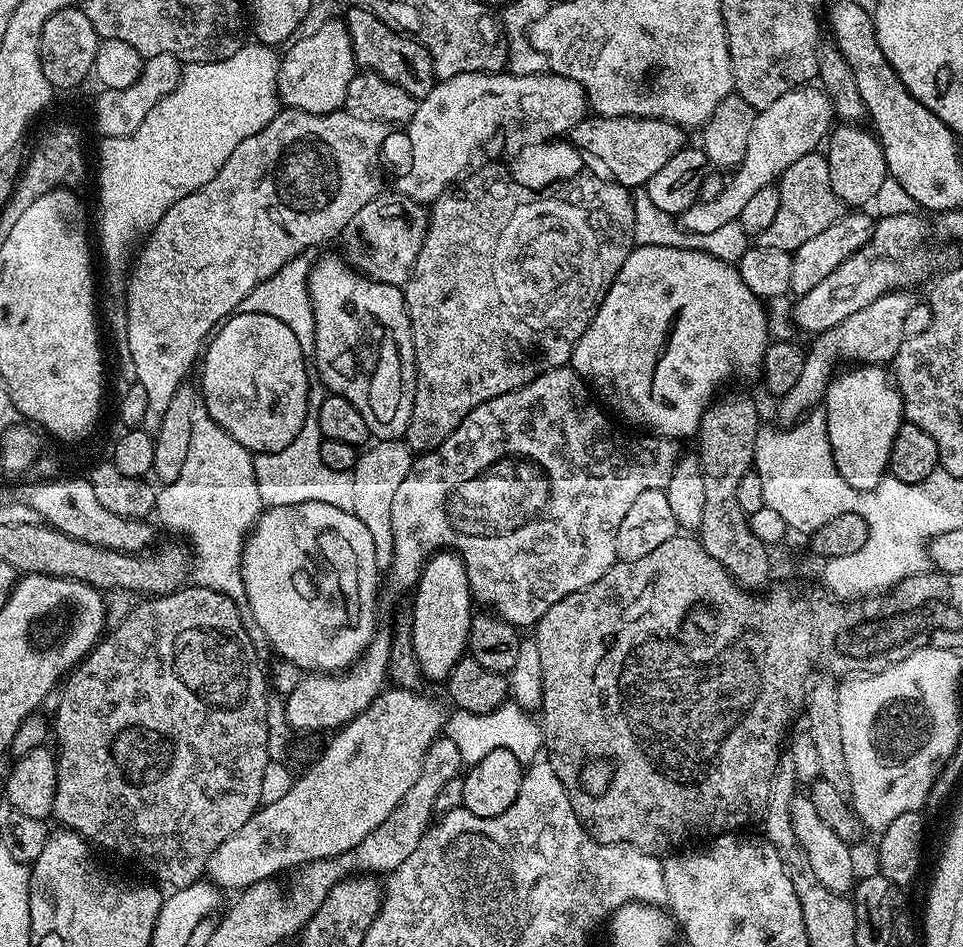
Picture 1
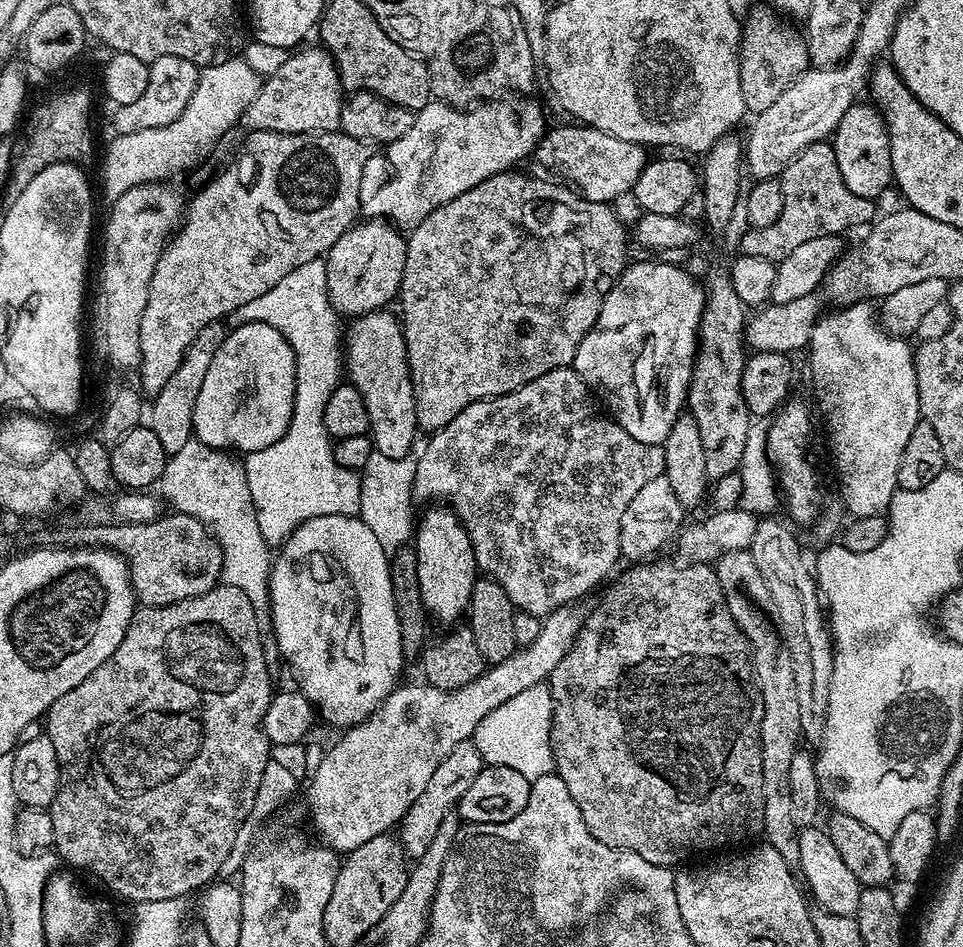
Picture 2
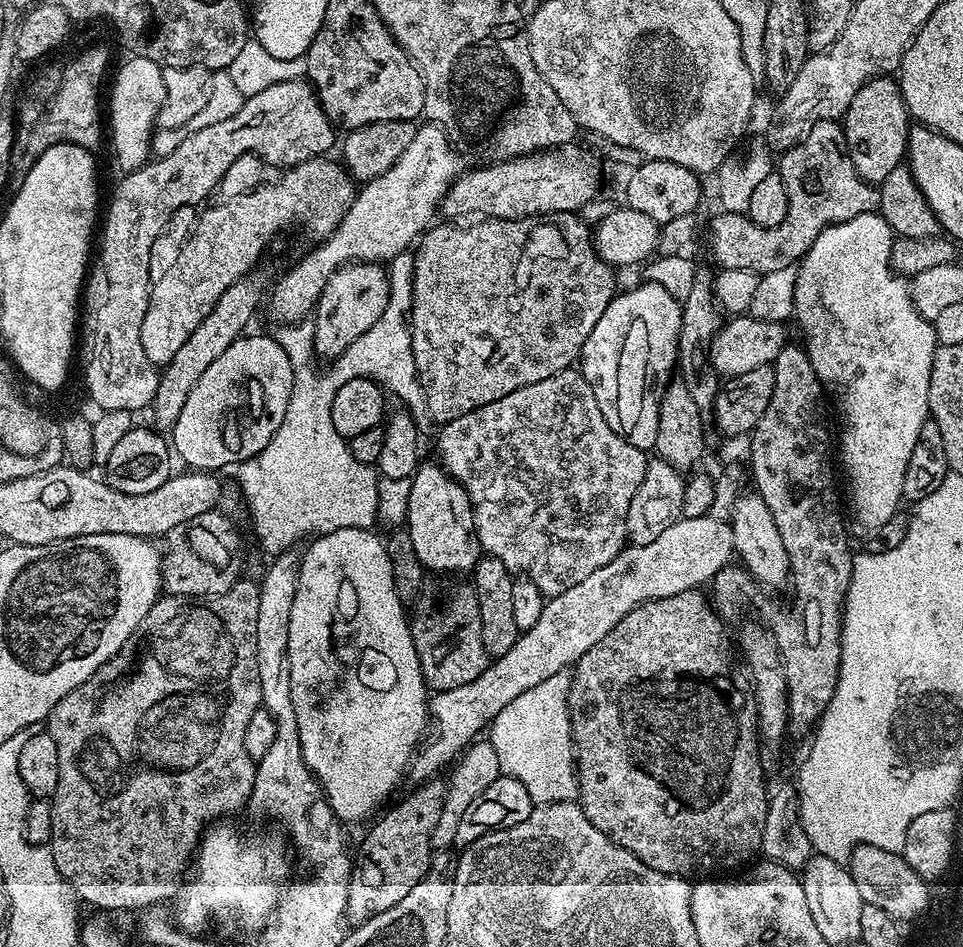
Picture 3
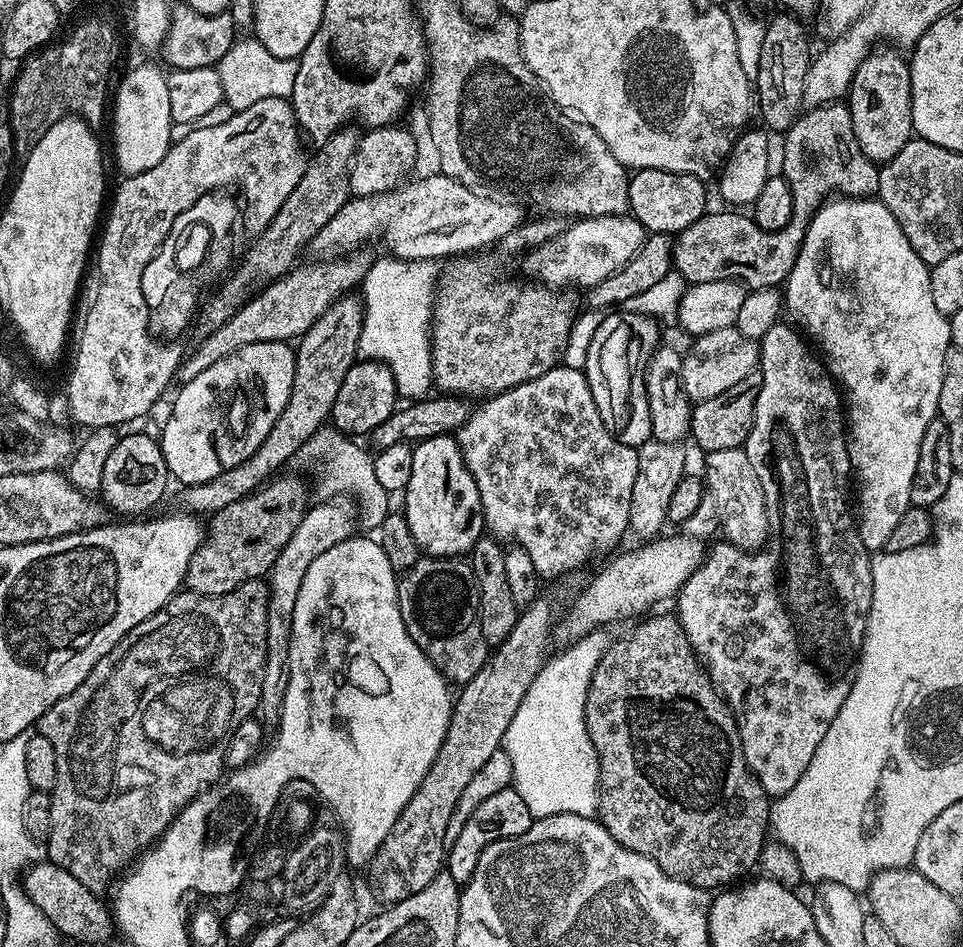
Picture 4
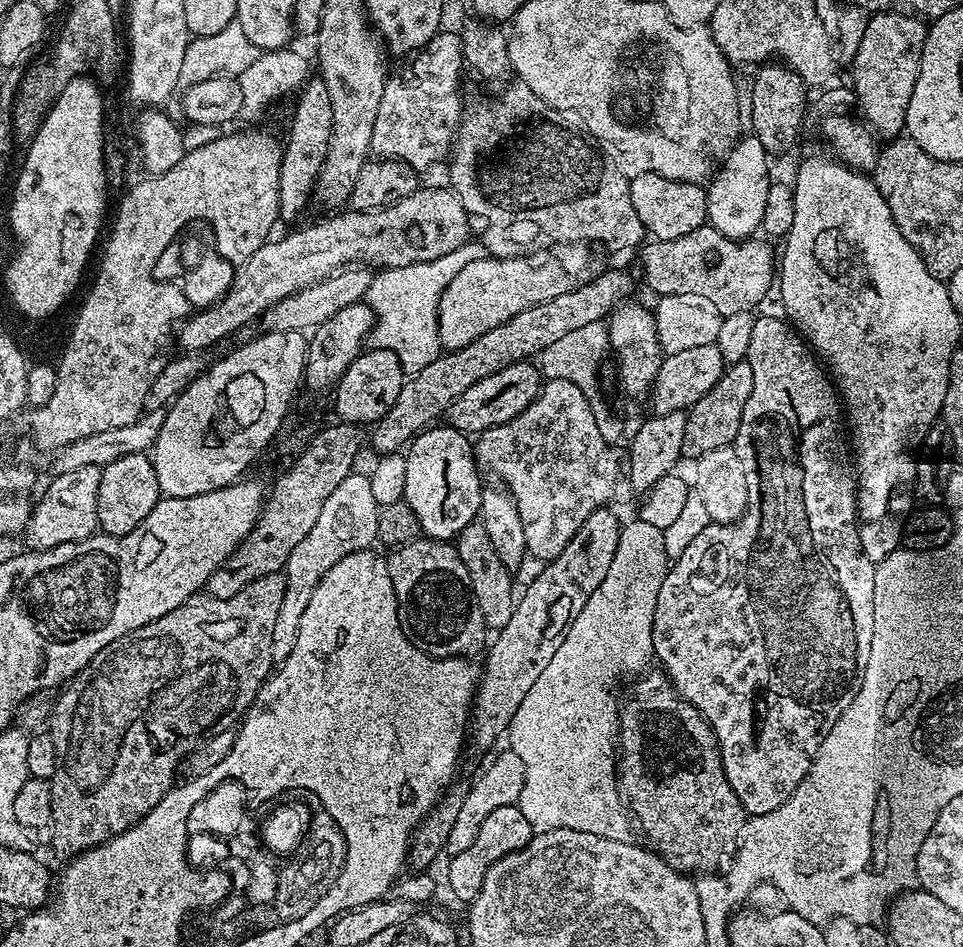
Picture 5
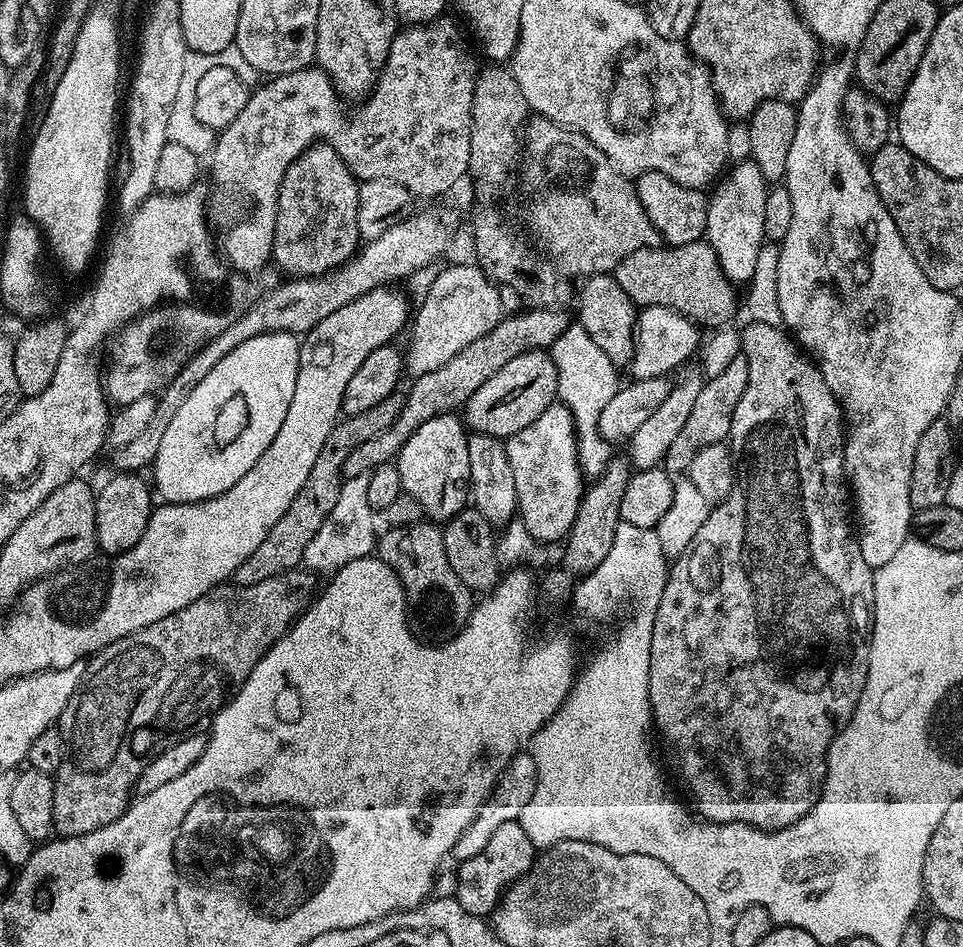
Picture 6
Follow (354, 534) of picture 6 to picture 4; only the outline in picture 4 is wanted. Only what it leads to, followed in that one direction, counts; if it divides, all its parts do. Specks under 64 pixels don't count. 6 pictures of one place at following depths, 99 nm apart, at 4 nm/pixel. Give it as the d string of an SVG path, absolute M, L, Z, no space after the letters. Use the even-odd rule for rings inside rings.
M333 496L313 503L308 512L298 522L298 530L290 534L290 542L282 546L282 554L278 554L278 562L274 562L266 579L268 582L268 609L266 610L266 666L262 674L262 698L259 711L264 712L265 721L277 719L280 707L286 694L288 681L288 651L294 626L294 602L298 602L298 590L302 590L302 578L306 578L306 570L310 570L310 562L318 558L330 546L338 546L338 542L349 540L358 528L358 513L343 496Z

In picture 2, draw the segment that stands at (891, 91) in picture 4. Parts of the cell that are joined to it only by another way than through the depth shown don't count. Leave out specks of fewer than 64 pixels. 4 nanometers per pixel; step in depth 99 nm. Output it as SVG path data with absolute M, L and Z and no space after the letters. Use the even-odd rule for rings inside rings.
M852 104L850 110L842 114L842 122L838 122L835 132L830 137L830 143L834 150L834 158L838 162L838 170L842 173L842 182L846 182L850 194L858 194L858 198L876 200L888 187L893 187L888 127L884 125L882 114L875 104Z

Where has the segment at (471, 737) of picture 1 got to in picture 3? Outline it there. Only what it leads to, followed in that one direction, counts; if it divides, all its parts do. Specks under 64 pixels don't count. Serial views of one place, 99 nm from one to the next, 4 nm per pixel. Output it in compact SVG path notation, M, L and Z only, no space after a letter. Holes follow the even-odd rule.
M562 671L546 678L546 682L538 682L538 686L530 686L530 690L518 694L518 698L514 698L514 702L510 702L510 706L506 706L500 711L490 725L490 739L498 754L501 773L518 778L518 782L522 782L522 786L526 786L530 798L537 805L557 804L559 800L575 801L578 796L576 757L572 742L572 719L568 709L569 683L569 673Z

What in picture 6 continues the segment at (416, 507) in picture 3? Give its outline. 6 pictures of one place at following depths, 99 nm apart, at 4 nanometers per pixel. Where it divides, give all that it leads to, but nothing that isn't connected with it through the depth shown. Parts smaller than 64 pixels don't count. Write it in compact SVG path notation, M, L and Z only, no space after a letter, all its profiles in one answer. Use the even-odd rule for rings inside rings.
M445 414L422 422L402 446L394 461L400 475L400 487L432 522L447 522L470 504L470 450L469 433L459 415Z

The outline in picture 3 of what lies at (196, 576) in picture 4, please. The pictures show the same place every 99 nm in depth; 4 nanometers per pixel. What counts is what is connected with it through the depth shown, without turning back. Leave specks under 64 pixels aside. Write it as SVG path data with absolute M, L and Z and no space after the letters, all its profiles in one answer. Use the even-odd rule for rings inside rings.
M220 510L206 514L198 514L198 518L190 518L182 522L182 526L174 526L162 540L162 555L160 558L160 582L163 591L170 596L195 596L207 598L226 594L241 579L240 567L244 564L244 540L236 529L236 524L228 516L223 516Z

